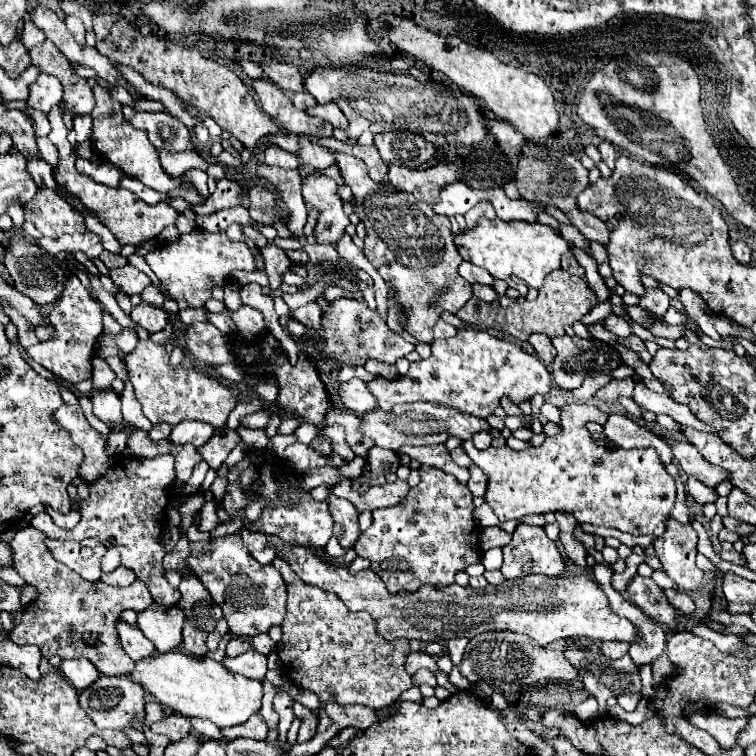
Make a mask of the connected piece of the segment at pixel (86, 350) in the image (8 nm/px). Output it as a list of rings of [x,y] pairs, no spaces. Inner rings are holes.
[[[72,274],[68,278],[66,290],[62,292],[60,302],[48,314],[48,320],[50,320],[52,328],[56,330],[54,338],[26,348],[26,354],[34,362],[38,362],[40,366],[44,366],[54,376],[62,378],[68,384],[78,384],[78,382],[90,378],[90,360],[94,358],[96,342],[98,342],[98,336],[102,334],[102,308],[98,306],[98,302],[90,294],[90,290],[86,290],[80,284],[76,274]]]

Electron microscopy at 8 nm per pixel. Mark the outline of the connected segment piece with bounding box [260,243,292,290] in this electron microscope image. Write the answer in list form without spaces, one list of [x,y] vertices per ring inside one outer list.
[[[268,243],[265,247],[260,249],[262,258],[264,258],[264,270],[270,278],[270,288],[276,290],[282,284],[282,274],[286,274],[290,270],[290,258],[287,257],[285,252],[274,244]]]

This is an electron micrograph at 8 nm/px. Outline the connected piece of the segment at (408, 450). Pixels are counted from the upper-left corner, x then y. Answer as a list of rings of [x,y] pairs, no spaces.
[[[436,444],[436,446],[402,446],[398,450],[398,454],[400,452],[410,456],[412,460],[420,460],[426,466],[434,466],[434,468],[444,470],[446,474],[456,476],[458,482],[464,484],[464,486],[468,484],[468,478],[470,478],[468,468],[460,468],[458,464],[454,464],[452,458],[450,458],[450,450],[444,444]]]

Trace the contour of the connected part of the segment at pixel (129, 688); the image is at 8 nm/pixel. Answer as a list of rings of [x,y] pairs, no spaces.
[[[100,676],[88,690],[80,692],[80,708],[88,714],[88,718],[100,728],[128,728],[128,722],[144,710],[144,688],[130,680],[130,678],[110,678],[110,676]]]

